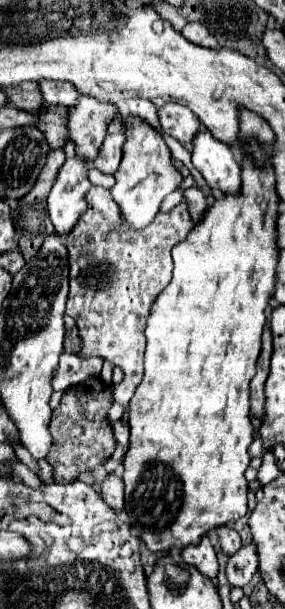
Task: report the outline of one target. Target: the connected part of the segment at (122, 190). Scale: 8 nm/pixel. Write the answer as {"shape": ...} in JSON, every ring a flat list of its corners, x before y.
{"shape":[[139,119,125,121,125,125,129,131,127,141,123,145,123,161,115,173,117,181,111,187,111,197,121,211,123,223,137,231,145,229,153,221,165,195,181,189,183,175,177,171,177,167,173,167,171,153,155,129,151,129,147,123]]}

